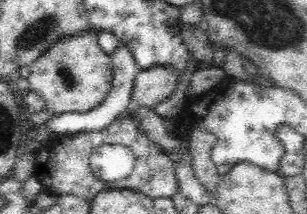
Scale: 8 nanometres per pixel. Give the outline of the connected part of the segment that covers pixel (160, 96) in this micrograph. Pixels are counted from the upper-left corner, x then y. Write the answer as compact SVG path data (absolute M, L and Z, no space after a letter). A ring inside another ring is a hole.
M158 67L158 69L140 71L136 75L136 81L132 87L132 105L146 107L146 109L160 105L176 91L178 81L180 81L180 77L178 77L176 69Z

